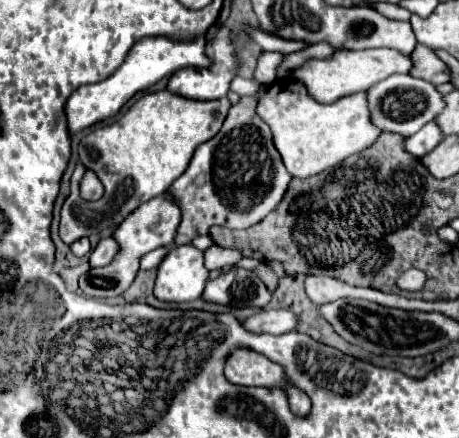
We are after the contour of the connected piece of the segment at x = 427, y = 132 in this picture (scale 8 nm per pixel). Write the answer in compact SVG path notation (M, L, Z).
M428 122L420 132L416 132L414 136L408 136L404 140L404 150L408 154L412 154L414 158L422 158L424 154L428 154L438 142L442 140L442 134L438 130L438 126L434 122Z

